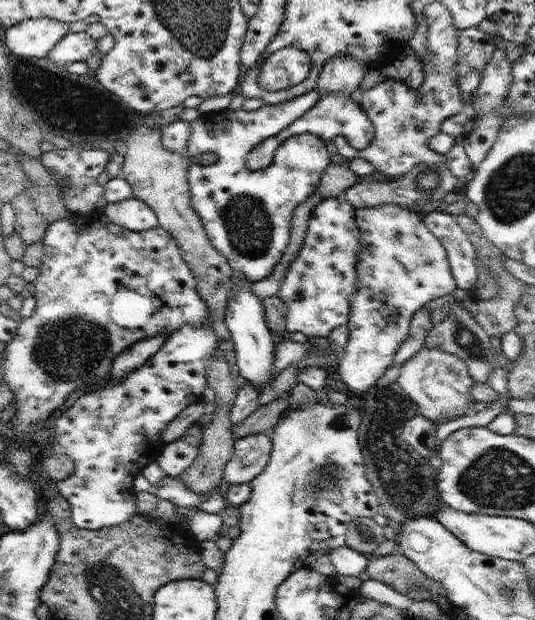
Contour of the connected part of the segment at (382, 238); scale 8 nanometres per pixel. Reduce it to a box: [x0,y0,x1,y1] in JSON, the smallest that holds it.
[338,203,457,395]

